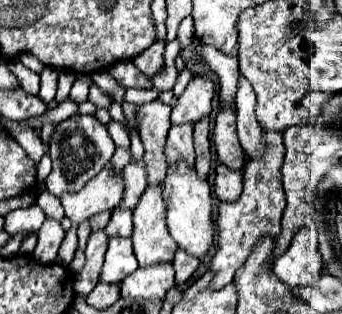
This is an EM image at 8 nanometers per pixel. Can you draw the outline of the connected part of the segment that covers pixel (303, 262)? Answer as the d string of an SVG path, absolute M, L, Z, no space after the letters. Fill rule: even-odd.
M311 222L307 228L301 228L295 234L287 252L275 260L273 274L289 288L293 288L315 284L321 276L321 268L323 262L317 252L317 230Z

